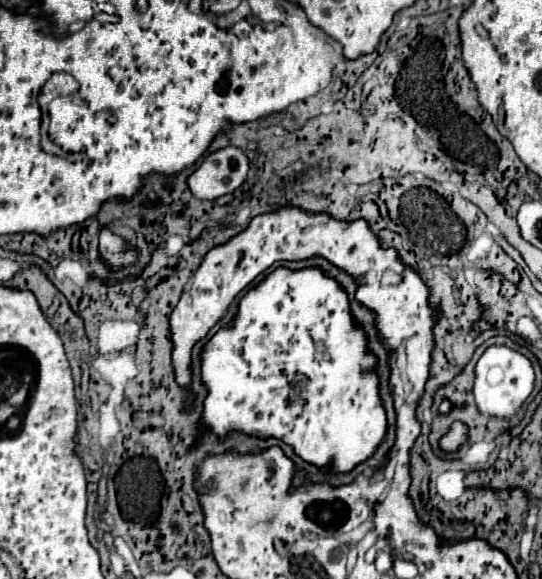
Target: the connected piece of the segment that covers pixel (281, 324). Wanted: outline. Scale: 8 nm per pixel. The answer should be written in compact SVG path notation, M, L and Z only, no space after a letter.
M278 267L258 287L250 289L240 299L238 315L236 315L234 323L228 325L228 327L222 327L208 341L208 345L202 351L202 381L208 387L208 397L204 399L202 421L206 425L210 425L212 431L218 433L220 437L224 437L232 429L244 431L248 435L258 435L258 437L264 437L264 439L268 439L272 435L282 437L286 443L290 443L294 447L296 455L302 457L306 463L312 463L312 465L318 465L318 467L332 465L334 471L346 473L346 471L354 469L358 463L362 463L364 459L368 459L376 451L376 447L380 445L380 441L386 433L386 413L384 413L384 407L378 399L378 377L374 373L374 365L376 365L376 357L370 355L368 349L366 349L366 335L364 335L362 327L356 327L352 317L350 317L346 291L334 279L324 277L318 267L310 267L310 269L302 269L302 271L290 271L286 267Z

